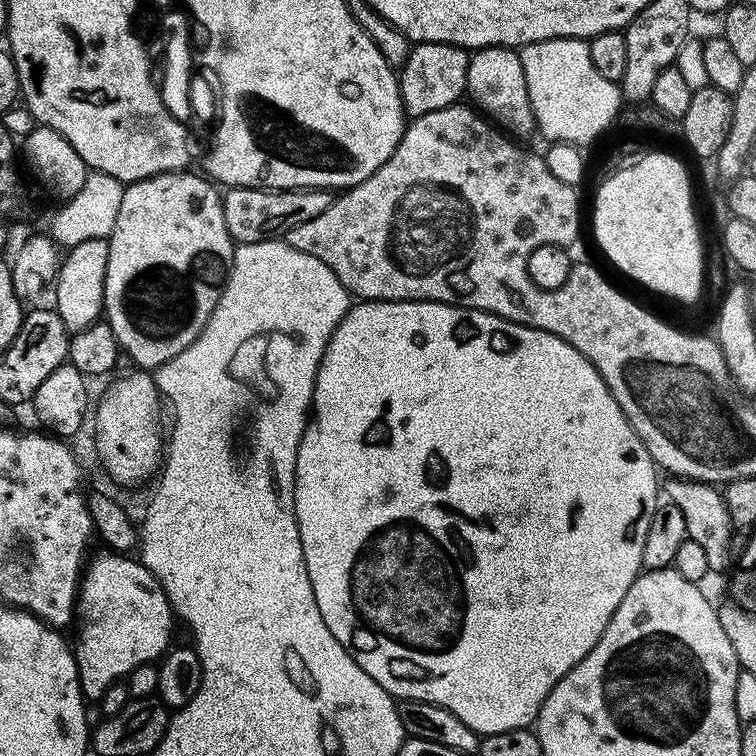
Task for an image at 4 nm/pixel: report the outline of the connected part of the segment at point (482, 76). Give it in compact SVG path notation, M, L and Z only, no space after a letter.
M510 48L475 49L468 61L466 92L469 97L472 95L476 99L475 107L485 117L495 121L505 133L516 137L528 136L537 131L536 115L526 90L526 74L522 70L519 51Z

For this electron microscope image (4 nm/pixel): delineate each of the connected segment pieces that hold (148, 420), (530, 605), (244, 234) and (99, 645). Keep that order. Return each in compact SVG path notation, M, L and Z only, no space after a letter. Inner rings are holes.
M132 370L129 376L124 376L121 380L116 380L108 389L104 392L104 397L100 400L100 405L96 408L96 452L100 455L100 464L108 471L108 476L112 480L117 480L120 484L140 484L143 480L148 480L157 475L158 469L162 464L162 440L160 444L160 424L162 424L162 418L156 413L156 392L152 392L152 385L155 384L152 381L151 375L144 370Z
M394 300L385 302L356 302L349 307L348 313L334 330L330 342L324 351L322 362L316 375L316 389L312 395L312 410L308 428L304 432L302 442L298 446L296 459L296 477L294 478L294 514L298 522L298 534L302 538L302 554L306 562L306 574L310 574L310 586L314 586L314 602L318 602L318 610L326 626L330 626L330 634L342 642L342 646L397 701L417 700L434 706L442 706L450 710L450 714L458 714L466 726L484 736L493 736L506 730L529 727L540 713L544 699L550 690L565 674L602 638L602 630L614 618L614 610L618 610L618 602L626 598L626 590L634 583L644 568L642 562L642 546L646 546L646 533L650 531L650 518L654 518L658 507L656 500L656 463L650 458L646 446L638 438L638 434L630 426L630 422L622 414L618 402L610 394L606 382L598 374L598 370L584 357L549 332L531 328L525 324L515 324L512 320L504 320L492 312L483 312L477 308L462 308L455 304L438 304L431 300Z
M230 188L223 193L226 230L237 245L257 244L263 240L287 237L294 226L318 218L330 210L333 193L326 188L292 188L289 192L274 192L267 188Z
M104 550L101 553L101 556L93 555L83 569L74 613L77 640L77 644L74 644L74 655L80 691L92 702L99 701L100 695L111 684L123 681L138 666L159 661L173 643L171 640L174 613L158 578L154 578L150 569L131 555L111 550Z

